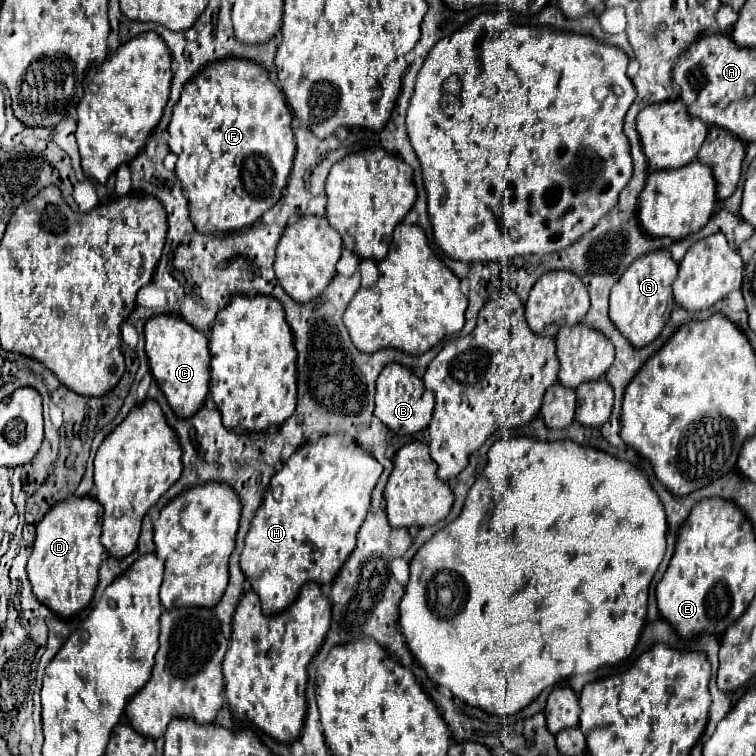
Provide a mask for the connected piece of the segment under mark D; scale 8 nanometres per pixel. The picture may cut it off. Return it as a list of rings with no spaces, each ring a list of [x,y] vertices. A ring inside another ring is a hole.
[[[72,496],[58,506],[52,506],[38,524],[26,570],[36,598],[60,618],[70,618],[78,610],[86,608],[94,596],[98,568],[104,554],[100,530],[102,506],[92,496]]]

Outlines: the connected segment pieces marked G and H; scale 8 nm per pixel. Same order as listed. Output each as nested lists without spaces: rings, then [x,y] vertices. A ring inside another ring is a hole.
[[[656,250],[644,254],[642,258],[634,260],[630,268],[622,274],[616,286],[610,292],[610,320],[620,330],[620,334],[634,346],[644,348],[648,346],[664,328],[672,308],[672,282],[676,278],[678,264],[672,260],[668,250]]]
[[[342,434],[322,436],[314,444],[304,444],[284,462],[282,470],[270,481],[271,494],[264,494],[264,500],[250,522],[250,532],[246,534],[244,550],[240,554],[240,568],[252,584],[252,590],[260,596],[262,614],[274,616],[286,610],[306,582],[328,584],[334,580],[356,546],[356,534],[366,518],[370,494],[380,474],[382,466],[378,460],[364,454],[356,442]]]

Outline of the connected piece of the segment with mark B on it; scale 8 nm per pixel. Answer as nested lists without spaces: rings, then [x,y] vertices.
[[[390,364],[382,370],[376,382],[376,410],[374,416],[380,418],[390,432],[396,436],[406,436],[428,428],[434,410],[434,396],[426,392],[422,380],[414,376],[402,364]]]

